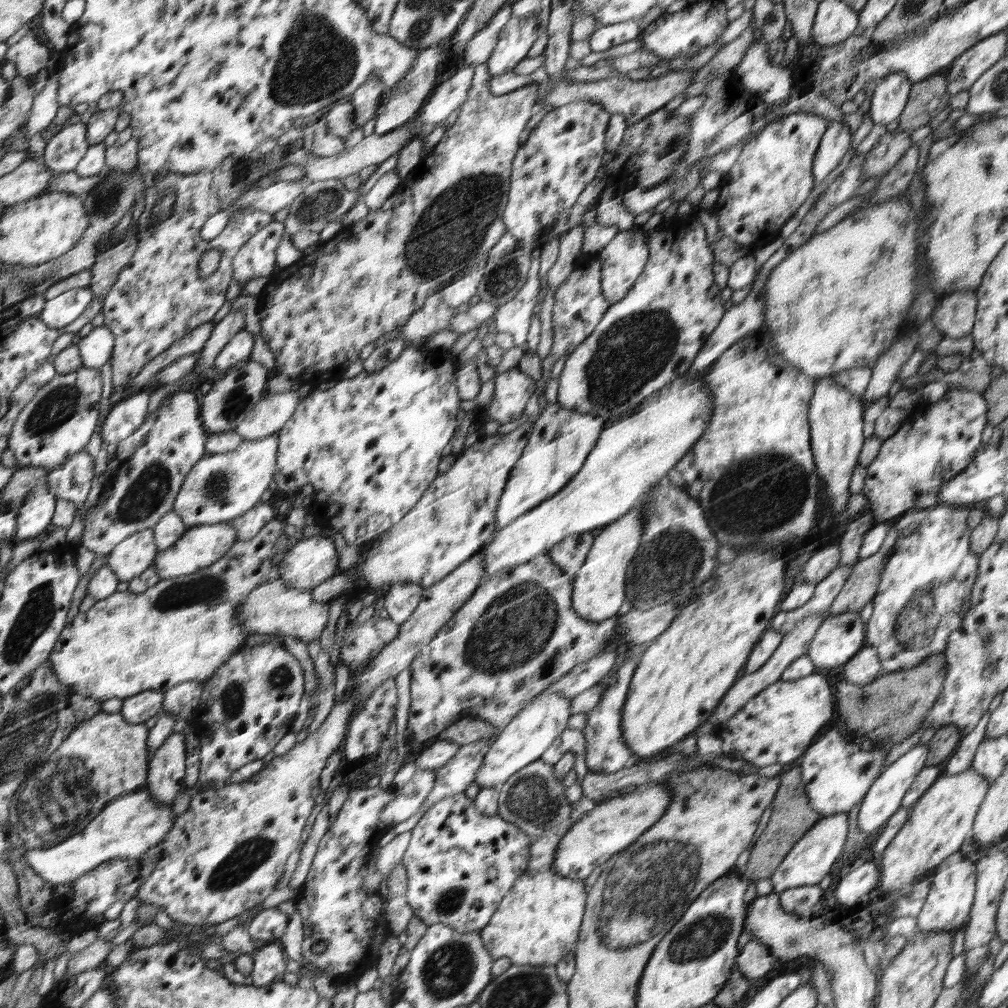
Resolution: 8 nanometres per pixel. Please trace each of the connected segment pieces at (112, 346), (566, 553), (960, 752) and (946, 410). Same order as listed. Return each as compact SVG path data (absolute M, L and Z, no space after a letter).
M105 325L94 328L79 342L84 364L88 368L101 369L106 362L111 362L117 346L117 336Z
M593 531L572 534L568 538L561 540L547 553L557 565L565 569L566 573L574 575L582 566L588 551L592 548L593 542Z
M988 710L972 732L961 739L958 750L954 752L953 756L949 756L948 760L943 764L942 774L952 776L953 774L960 774L960 772L964 772L964 770L971 767L976 749L985 738L985 729L988 722L990 722L991 715Z
M957 389L956 392L945 394L942 399L934 403L930 408L928 416L912 414L904 420L900 428L900 448L880 448L878 456L865 468L867 475L864 486L859 492L866 496L875 514L876 522L900 518L902 514L915 510L914 502L922 494L938 492L946 483L950 482L956 475L959 475L977 456L978 446L982 440L982 430L988 423L988 401L982 398L976 391L970 389Z

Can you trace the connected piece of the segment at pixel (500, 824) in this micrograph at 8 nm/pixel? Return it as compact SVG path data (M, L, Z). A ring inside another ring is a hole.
M465 793L446 797L438 801L438 803L434 803L430 808L427 808L425 814L423 814L421 819L417 822L417 826L412 828L410 833L411 839L401 860L407 872L407 891L404 894L407 898L407 903L412 907L415 916L418 916L427 926L444 923L456 930L456 932L464 932L464 934L472 934L472 932L481 934L481 931L484 927L488 926L489 920L502 903L505 895L508 894L509 890L513 887L513 884L528 870L529 860L531 859L531 845L533 839L519 828L515 828L510 822L506 822L500 815L496 814L490 816L480 812L474 804L474 800L467 798Z

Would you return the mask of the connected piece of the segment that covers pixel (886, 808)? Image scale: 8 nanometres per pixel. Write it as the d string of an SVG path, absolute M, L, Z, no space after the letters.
M928 744L916 745L881 771L881 776L873 783L873 787L869 789L868 795L860 803L857 821L858 828L860 828L863 834L867 836L870 832L878 830L898 808L902 807L905 796L912 787L914 779L917 778L918 774L925 767L928 756Z

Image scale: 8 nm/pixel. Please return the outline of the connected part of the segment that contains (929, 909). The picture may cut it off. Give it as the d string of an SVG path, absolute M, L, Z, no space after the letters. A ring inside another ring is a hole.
M954 852L948 859L942 860L940 866L931 873L931 887L925 903L917 916L917 930L948 931L961 930L969 920L969 912L973 908L974 884L977 884L977 874L974 864L964 860L963 852Z

